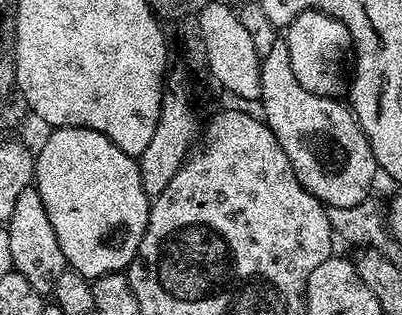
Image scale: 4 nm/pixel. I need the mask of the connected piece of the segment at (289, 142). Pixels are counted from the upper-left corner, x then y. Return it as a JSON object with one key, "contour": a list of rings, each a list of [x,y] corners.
{"contour":[[[280,37],[276,45],[272,45],[271,51],[262,56],[260,93],[262,119],[272,129],[276,141],[280,141],[280,149],[284,149],[302,188],[315,195],[327,208],[354,207],[357,203],[364,202],[371,194],[370,186],[374,183],[374,174],[379,174],[380,168],[374,162],[374,154],[358,124],[358,118],[343,100],[343,104],[341,103],[340,98],[313,95],[296,81],[285,38]]]}

